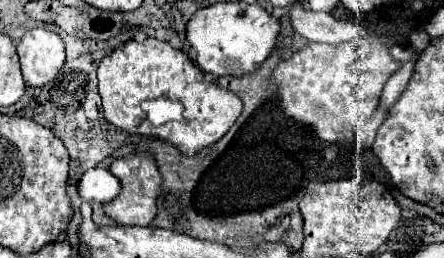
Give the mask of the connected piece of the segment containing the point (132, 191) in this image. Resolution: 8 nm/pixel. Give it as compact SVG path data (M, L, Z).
M130 153L112 163L110 171L124 183L122 195L104 205L104 211L120 225L150 225L156 217L156 197L162 187L162 173L150 153Z

